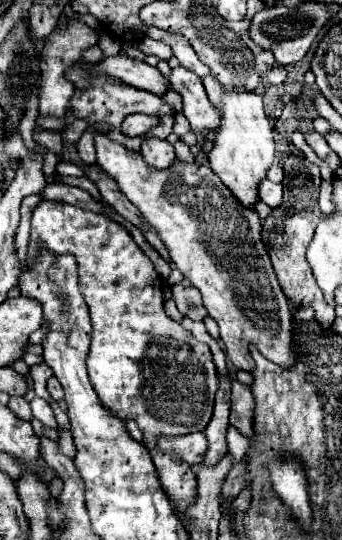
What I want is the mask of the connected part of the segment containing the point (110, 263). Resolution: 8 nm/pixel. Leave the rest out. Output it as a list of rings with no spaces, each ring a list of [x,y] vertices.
[[[42,200],[38,206],[32,208],[32,228],[30,228],[30,244],[28,244],[28,260],[34,260],[40,256],[42,250],[48,250],[52,252],[54,256],[62,256],[62,254],[72,254],[78,262],[78,278],[80,278],[80,290],[84,292],[84,300],[88,304],[88,310],[90,310],[90,318],[92,318],[92,346],[90,346],[90,382],[98,394],[98,398],[102,400],[102,404],[106,408],[110,408],[112,412],[118,412],[118,416],[122,420],[136,420],[142,434],[144,434],[144,444],[148,446],[152,458],[154,458],[154,466],[158,470],[158,476],[160,476],[160,482],[162,482],[162,488],[166,490],[168,498],[174,502],[174,510],[178,514],[178,518],[184,522],[182,518],[182,510],[194,502],[194,496],[196,496],[196,474],[192,472],[192,466],[190,464],[184,464],[178,456],[170,456],[170,454],[164,454],[164,452],[158,452],[156,448],[156,438],[160,434],[166,434],[166,436],[178,436],[178,434],[188,434],[188,432],[196,432],[196,430],[204,430],[210,422],[210,416],[212,416],[212,410],[214,410],[214,394],[216,394],[216,388],[218,388],[218,376],[216,376],[216,366],[212,362],[212,352],[206,344],[198,342],[180,322],[174,322],[170,316],[166,316],[164,312],[164,296],[162,296],[162,278],[160,274],[154,270],[154,264],[150,262],[150,258],[138,248],[138,244],[134,242],[134,238],[128,234],[128,230],[124,226],[120,226],[118,222],[110,220],[106,214],[98,214],[98,212],[90,212],[90,210],[84,210],[84,208],[78,208],[78,206],[72,206],[72,204],[64,204],[64,202],[50,202],[50,200]]]

